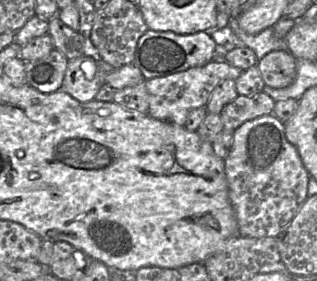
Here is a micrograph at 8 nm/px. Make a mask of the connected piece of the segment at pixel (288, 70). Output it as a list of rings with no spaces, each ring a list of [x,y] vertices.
[[[272,51],[259,59],[256,64],[265,86],[274,89],[286,88],[293,84],[297,75],[295,57],[288,51]]]

